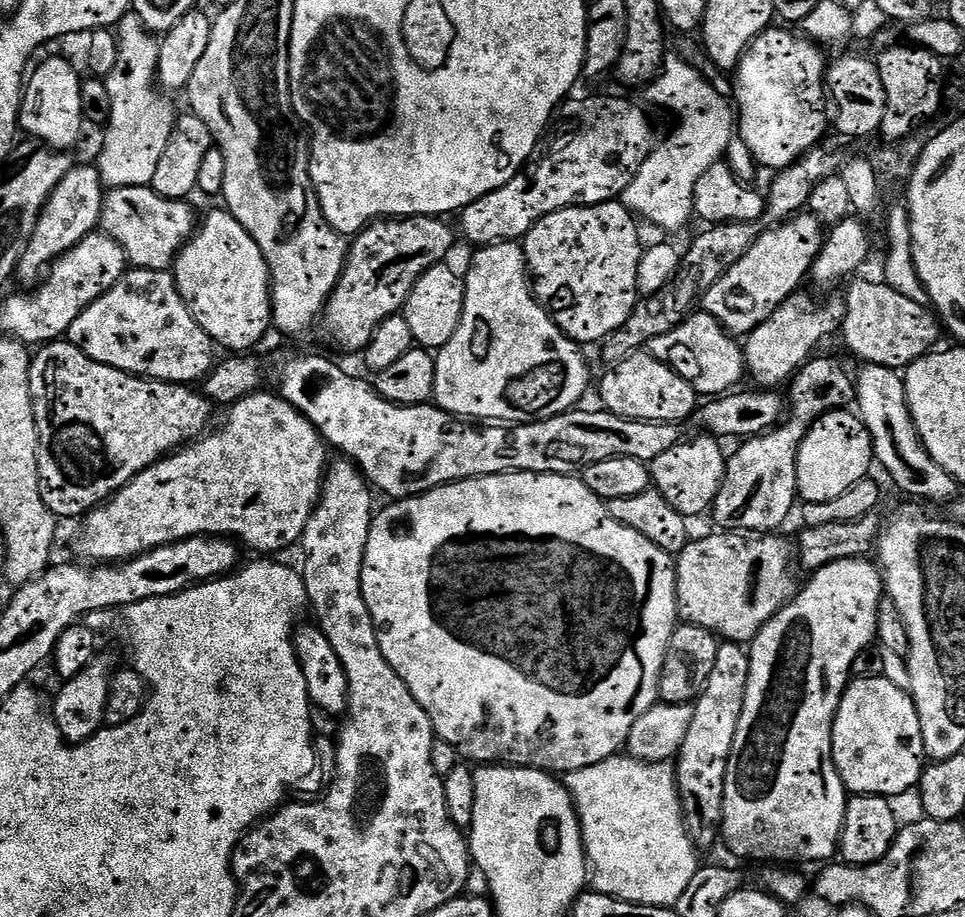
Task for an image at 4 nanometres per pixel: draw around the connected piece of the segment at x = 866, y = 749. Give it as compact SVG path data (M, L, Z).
M883 676L853 679L836 711L832 757L849 793L897 798L911 788L913 791L924 773L926 757L922 726L911 695Z

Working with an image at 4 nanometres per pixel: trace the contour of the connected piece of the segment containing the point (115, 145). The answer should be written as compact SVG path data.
M135 14L122 17L115 34L118 62L114 62L114 70L110 70L104 80L106 90L110 90L110 114L103 129L104 145L100 148L98 167L109 189L146 188L152 183L158 162L162 162L166 154L178 111L170 101L159 96L156 71L160 40Z

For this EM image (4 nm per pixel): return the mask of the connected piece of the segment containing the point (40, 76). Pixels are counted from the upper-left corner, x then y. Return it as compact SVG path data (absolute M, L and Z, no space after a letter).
M48 60L40 64L27 77L24 95L20 102L19 127L24 128L49 148L72 150L80 140L80 127L85 127L82 110L82 76L79 76L64 60Z

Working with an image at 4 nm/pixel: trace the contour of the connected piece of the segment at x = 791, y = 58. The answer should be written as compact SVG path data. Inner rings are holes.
M770 26L758 34L734 69L734 104L738 109L739 135L750 146L757 165L771 170L788 168L801 156L808 155L823 141L820 139L824 131L830 128L830 116L826 111L826 59L820 53L823 52L821 45L787 27L776 27Z

